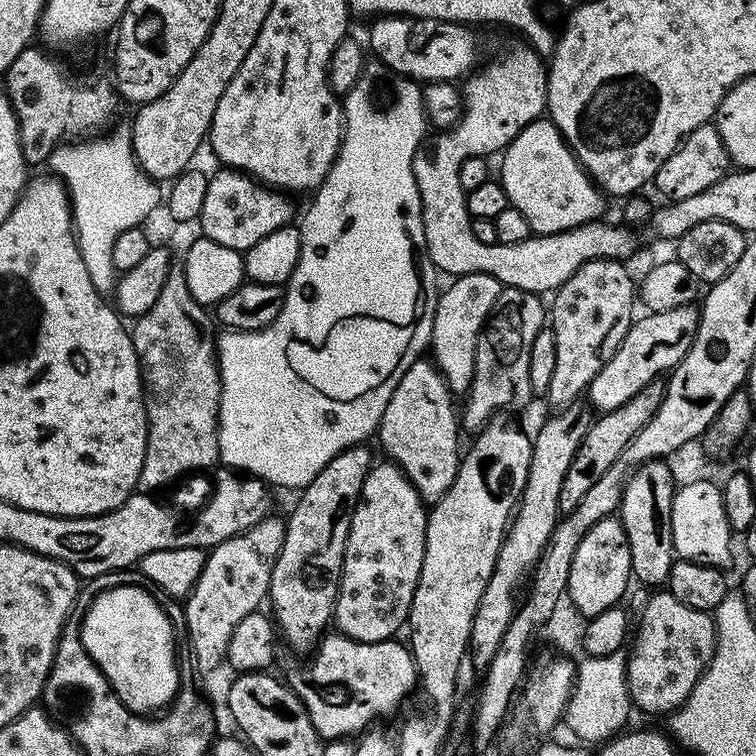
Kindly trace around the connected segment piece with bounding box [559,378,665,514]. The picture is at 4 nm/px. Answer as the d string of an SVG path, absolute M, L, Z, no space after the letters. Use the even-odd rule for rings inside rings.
M657 378L644 386L638 394L630 398L622 407L616 408L612 412L603 413L593 421L563 480L559 494L561 513L572 512L578 506L578 502L584 498L584 494L588 492L597 480L600 480L604 472L619 457L620 453L633 441L640 430L652 420L663 399L664 390L665 383Z

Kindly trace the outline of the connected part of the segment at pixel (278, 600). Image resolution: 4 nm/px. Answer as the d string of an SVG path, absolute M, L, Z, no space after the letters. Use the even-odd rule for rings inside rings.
M353 446L339 452L310 483L304 485L299 493L300 501L293 506L292 513L286 516L284 541L274 562L268 600L270 605L272 604L275 614L273 617L283 641L285 638L287 644L298 654L313 653L325 633L324 628L334 620L336 595L340 593L340 571L344 568L344 551L352 511L360 500L360 491L368 476L368 469L374 463L371 450L364 447L368 446Z

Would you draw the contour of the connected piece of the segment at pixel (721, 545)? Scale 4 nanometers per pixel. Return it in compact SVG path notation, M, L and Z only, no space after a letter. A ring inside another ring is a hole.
M714 480L692 482L675 489L671 504L671 534L679 559L726 568L732 558L732 531L723 504L722 488Z

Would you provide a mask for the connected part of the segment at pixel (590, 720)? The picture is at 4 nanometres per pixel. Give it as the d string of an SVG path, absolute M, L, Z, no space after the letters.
M620 649L614 654L585 657L577 663L576 680L571 698L564 709L563 721L569 730L586 742L606 742L615 737L626 725L632 711L627 682L627 651Z

